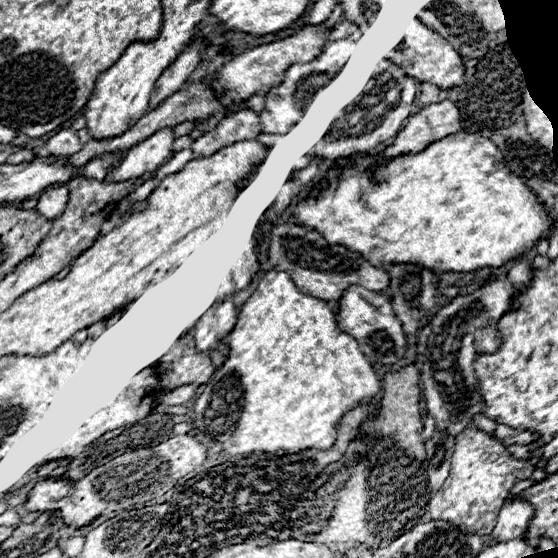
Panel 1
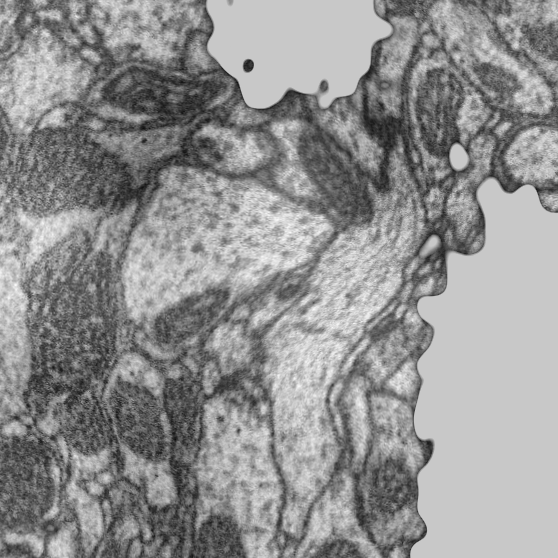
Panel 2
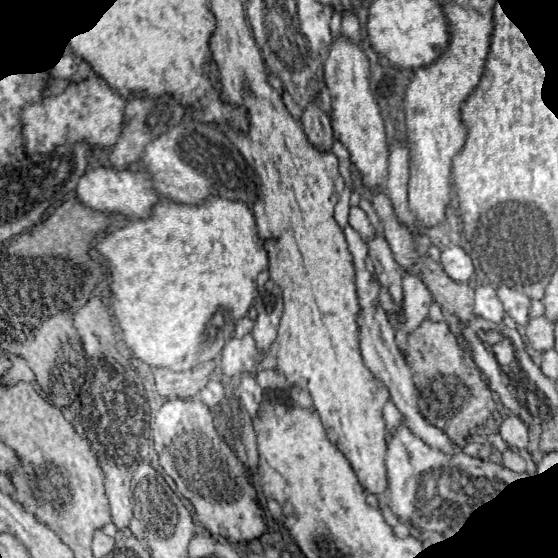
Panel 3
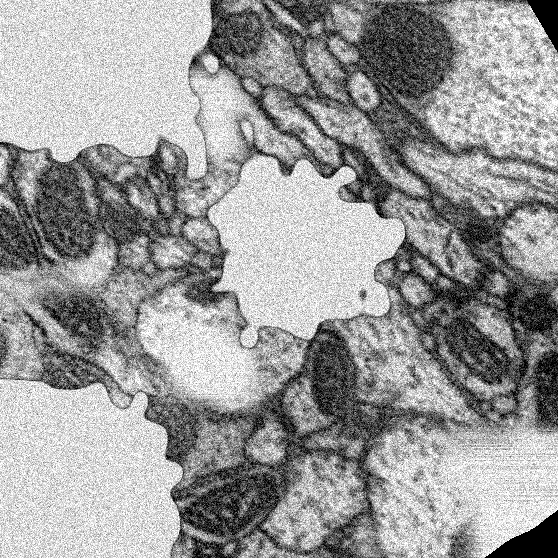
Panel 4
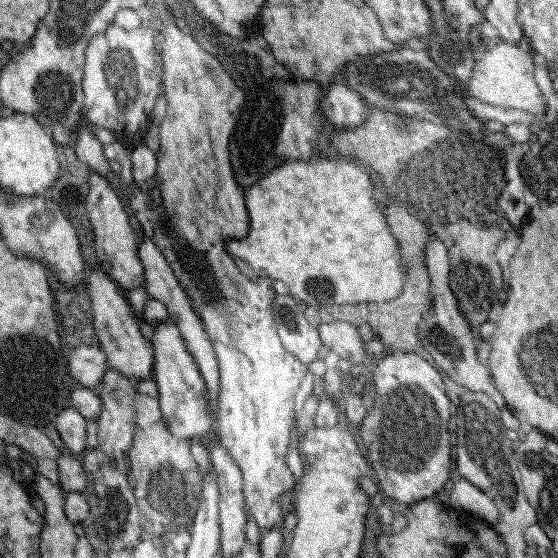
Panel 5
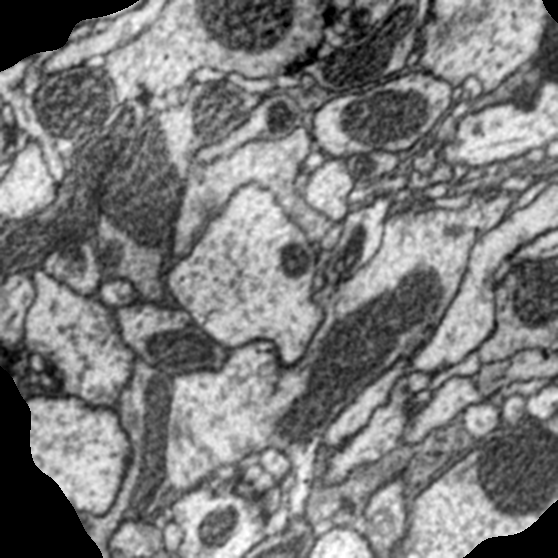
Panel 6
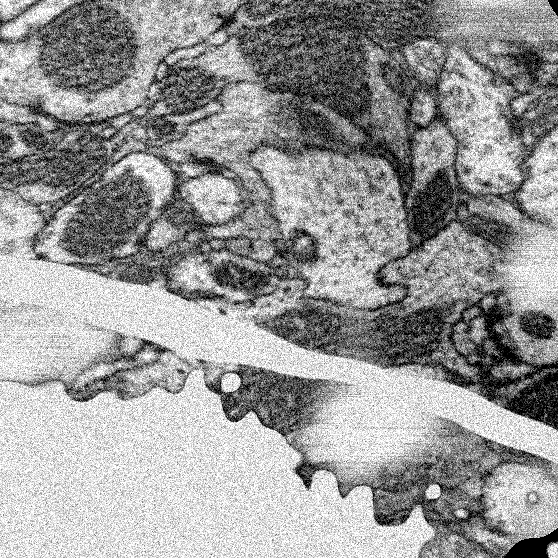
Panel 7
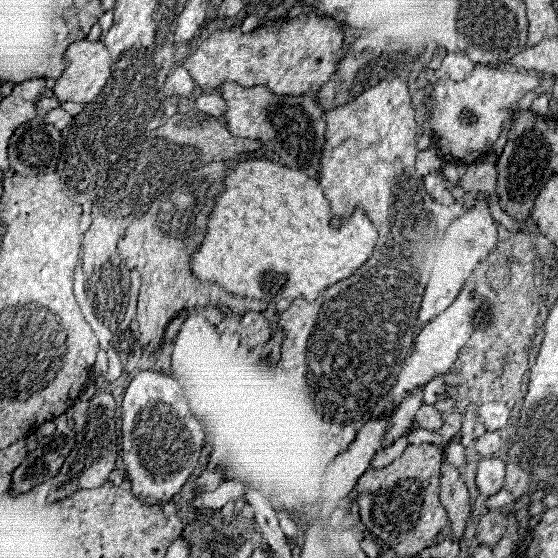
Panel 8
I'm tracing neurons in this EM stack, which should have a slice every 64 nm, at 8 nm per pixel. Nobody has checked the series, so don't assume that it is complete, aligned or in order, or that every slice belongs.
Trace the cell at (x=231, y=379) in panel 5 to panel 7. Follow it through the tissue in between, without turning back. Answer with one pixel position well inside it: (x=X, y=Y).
(x=260, y=386)

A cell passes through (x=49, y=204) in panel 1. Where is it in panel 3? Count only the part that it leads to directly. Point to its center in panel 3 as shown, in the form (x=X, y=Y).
(x=417, y=297)

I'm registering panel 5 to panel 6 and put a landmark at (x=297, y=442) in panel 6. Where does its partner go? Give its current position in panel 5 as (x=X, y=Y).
(x=146, y=193)

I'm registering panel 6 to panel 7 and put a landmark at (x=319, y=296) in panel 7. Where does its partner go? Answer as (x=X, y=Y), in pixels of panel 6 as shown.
(x=316, y=320)

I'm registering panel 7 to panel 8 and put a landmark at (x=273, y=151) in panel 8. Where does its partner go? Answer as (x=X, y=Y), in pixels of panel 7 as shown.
(x=412, y=189)

